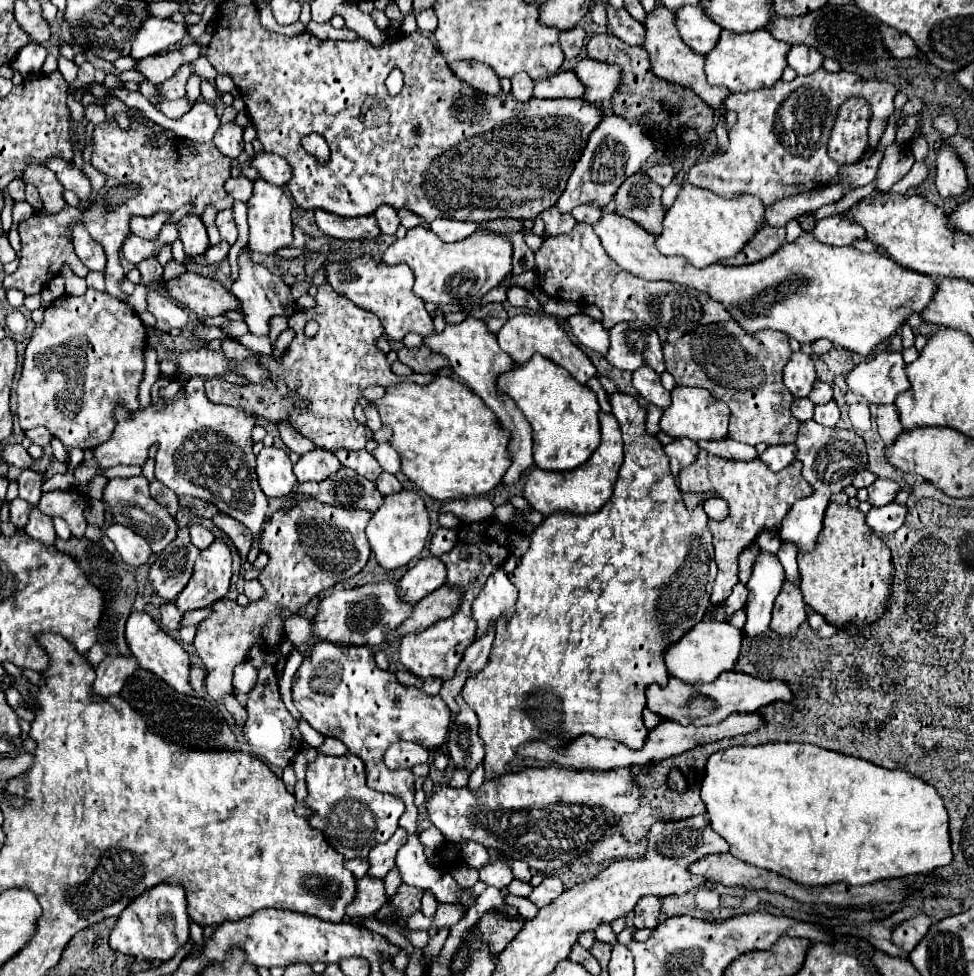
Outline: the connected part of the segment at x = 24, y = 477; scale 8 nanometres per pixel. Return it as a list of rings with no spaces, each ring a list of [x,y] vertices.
[[[27,468],[17,478],[17,484],[19,484],[19,498],[29,502],[31,506],[37,506],[39,504],[39,496],[41,496],[41,484],[43,484],[41,474],[37,474],[35,470]]]

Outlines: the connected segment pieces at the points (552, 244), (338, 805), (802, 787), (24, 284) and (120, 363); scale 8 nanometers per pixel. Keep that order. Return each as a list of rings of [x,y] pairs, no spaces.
[[[577,224],[569,234],[545,238],[541,248],[535,252],[539,284],[551,298],[573,300],[595,304],[603,312],[603,326],[611,330],[619,322],[641,320],[649,328],[655,328],[663,342],[675,342],[693,330],[693,324],[725,322],[731,316],[725,308],[711,300],[707,294],[695,288],[681,286],[675,282],[649,282],[641,280],[627,270],[621,270],[601,246],[601,240],[589,224]]]
[[[319,754],[313,762],[307,764],[307,806],[315,810],[315,814],[309,818],[309,824],[313,828],[319,828],[325,836],[325,840],[339,852],[343,854],[347,860],[351,858],[367,858],[369,850],[379,844],[379,842],[387,842],[395,830],[399,828],[399,816],[405,810],[405,804],[391,794],[383,794],[383,792],[375,792],[365,784],[365,768],[363,762],[355,756],[355,754],[345,754],[345,756],[325,756]]]
[[[759,744],[759,746],[731,746],[723,752],[715,752],[705,770],[703,786],[701,786],[701,800],[707,806],[707,816],[713,826],[713,830],[725,838],[731,846],[731,854],[747,864],[753,864],[757,868],[765,868],[771,872],[777,872],[781,876],[787,876],[799,884],[807,886],[821,886],[821,884],[833,884],[833,882],[845,882],[853,886],[873,884],[879,880],[889,878],[903,878],[911,874],[929,874],[935,868],[947,866],[953,860],[951,852],[951,840],[949,840],[949,826],[947,826],[947,810],[943,806],[941,796],[931,788],[927,782],[919,780],[917,776],[911,776],[909,772],[901,770],[887,770],[879,768],[871,762],[865,762],[861,758],[851,758],[845,754],[837,754],[831,750],[823,750],[813,744]]]
[[[45,210],[35,212],[31,218],[23,220],[19,224],[19,238],[21,238],[21,258],[19,258],[19,268],[5,276],[3,288],[5,291],[10,289],[21,290],[23,294],[39,294],[43,286],[55,278],[61,268],[67,264],[71,270],[82,278],[89,273],[89,269],[80,261],[75,252],[73,252],[73,242],[71,242],[71,226],[73,226],[73,212],[61,210],[59,214],[47,214]]]
[[[87,290],[83,296],[61,296],[47,310],[45,320],[33,330],[25,350],[21,382],[17,384],[17,418],[21,428],[45,426],[51,436],[59,438],[67,452],[71,448],[97,448],[107,442],[115,428],[113,410],[121,402],[127,410],[139,408],[139,382],[143,378],[143,350],[147,334],[143,322],[127,302],[113,298],[107,292]]]

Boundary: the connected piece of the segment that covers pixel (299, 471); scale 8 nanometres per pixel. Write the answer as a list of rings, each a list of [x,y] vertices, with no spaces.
[[[319,448],[303,454],[293,466],[293,472],[299,482],[309,482],[309,480],[321,482],[331,474],[335,474],[339,468],[341,468],[339,460],[335,460],[335,456],[329,450]]]

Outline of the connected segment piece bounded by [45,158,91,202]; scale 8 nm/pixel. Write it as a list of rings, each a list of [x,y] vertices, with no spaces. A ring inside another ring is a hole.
[[[47,158],[45,166],[55,172],[57,180],[63,184],[65,190],[73,190],[83,202],[91,200],[91,184],[77,166],[71,166],[71,162],[65,162],[61,158]]]

